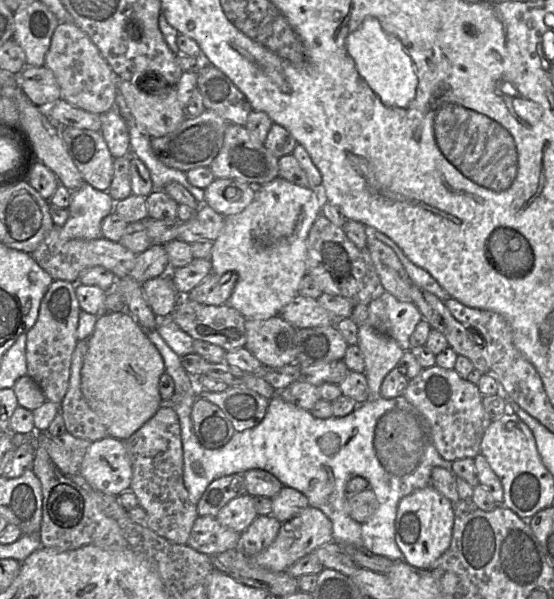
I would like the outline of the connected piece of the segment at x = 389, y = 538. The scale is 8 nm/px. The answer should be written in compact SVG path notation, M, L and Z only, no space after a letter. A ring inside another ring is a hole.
M157 329L145 331L163 358L165 372L174 380L174 395L169 403L163 404L170 404L179 417L183 481L193 504L197 505L206 488L218 478L251 469L266 470L284 486L303 493L310 506L327 515L333 525L333 542L364 546L377 555L393 561L404 561L395 540L399 502L412 492L430 486L434 467L451 470L452 462L438 453L428 422L403 395L391 399L379 396L359 404L345 417L320 419L275 394L269 400L265 417L257 426L242 432L235 431L230 441L221 448L207 449L195 435L191 419L199 390L196 378L183 368L181 357L171 349ZM355 476L367 479L378 499L378 508L371 519L363 524L347 513L346 485Z

